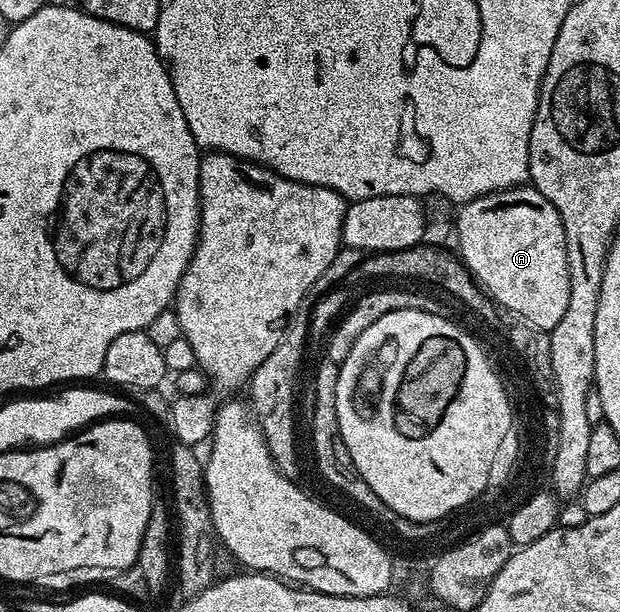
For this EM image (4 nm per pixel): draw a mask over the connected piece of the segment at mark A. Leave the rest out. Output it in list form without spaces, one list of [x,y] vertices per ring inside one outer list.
[[[520,186],[506,188],[462,205],[455,220],[455,232],[459,235],[458,255],[468,272],[485,289],[500,309],[507,309],[527,321],[535,329],[550,330],[561,322],[565,306],[569,306],[569,262],[565,246],[565,226],[561,226],[561,214],[536,188]]]

